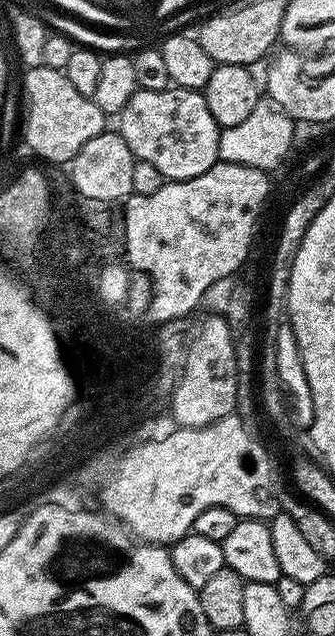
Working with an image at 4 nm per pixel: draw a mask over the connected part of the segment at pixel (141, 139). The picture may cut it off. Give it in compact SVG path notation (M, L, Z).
M170 87L163 91L147 91L139 89L127 102L127 107L119 115L119 132L127 147L131 147L134 158L143 163L152 163L166 181L186 181L195 179L195 175L203 175L219 160L219 135L221 126L217 124L215 115L211 115L211 107L207 107L204 92L196 89L179 89Z

